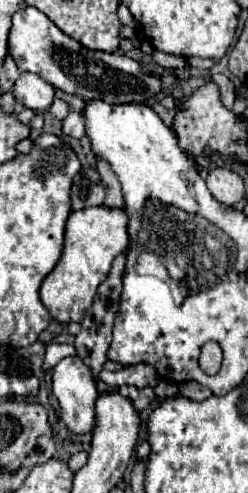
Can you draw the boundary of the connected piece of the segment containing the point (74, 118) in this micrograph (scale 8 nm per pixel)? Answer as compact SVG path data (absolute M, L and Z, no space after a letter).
M70 112L64 120L62 120L62 130L64 134L72 136L72 138L82 138L86 134L86 126L84 126L84 116L80 112Z

